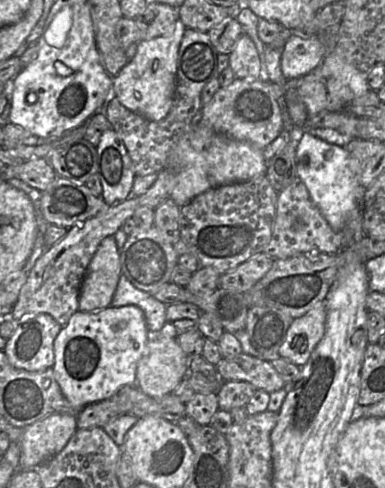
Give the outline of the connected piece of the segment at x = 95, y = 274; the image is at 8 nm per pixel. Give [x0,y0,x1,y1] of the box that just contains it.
[79,236,121,311]

